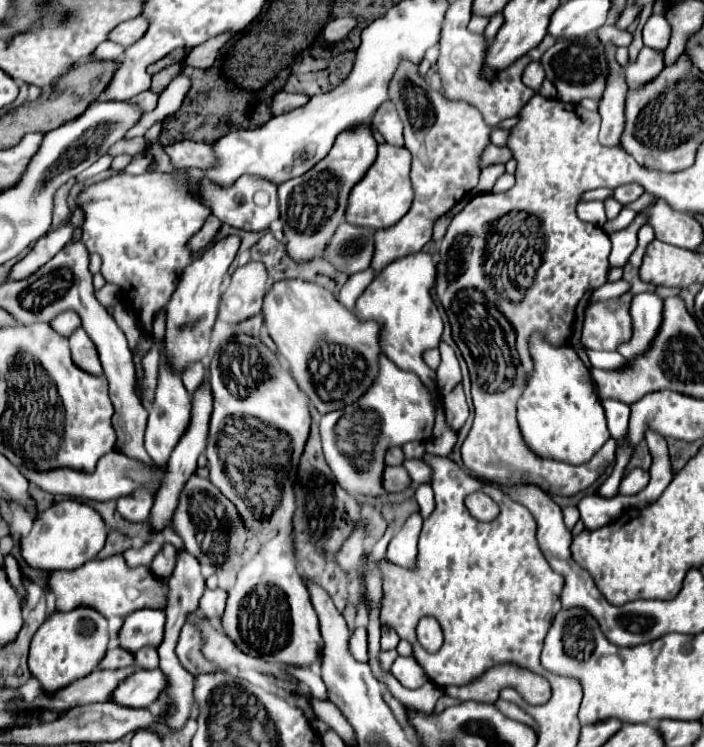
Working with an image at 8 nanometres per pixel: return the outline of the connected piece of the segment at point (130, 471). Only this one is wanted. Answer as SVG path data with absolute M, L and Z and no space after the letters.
M107 453L99 459L97 469L93 473L83 473L83 471L75 471L75 469L51 469L51 473L23 473L27 477L29 483L35 483L37 487L41 487L47 493L59 493L59 495L67 495L67 497L79 497L79 499L93 499L93 501L113 501L125 495L131 495L137 487L141 487L141 483L149 485L153 491L159 489L159 481L165 475L163 469L149 469L145 465L141 465L135 459L125 457L123 453Z

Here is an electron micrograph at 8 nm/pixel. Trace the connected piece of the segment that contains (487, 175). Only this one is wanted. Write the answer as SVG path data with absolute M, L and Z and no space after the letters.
M504 164L489 165L489 167L483 167L481 171L481 179L479 179L479 185L475 187L475 193L489 193L495 185L495 181L505 173Z

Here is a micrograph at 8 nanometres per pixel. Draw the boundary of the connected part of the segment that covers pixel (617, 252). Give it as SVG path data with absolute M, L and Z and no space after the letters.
M637 213L635 221L629 227L625 227L625 229L615 231L615 233L609 235L611 237L611 243L613 243L613 251L609 255L609 269L615 269L615 267L621 267L623 269L627 265L631 253L637 247L637 231L645 223L647 223L647 217L641 215L641 213Z

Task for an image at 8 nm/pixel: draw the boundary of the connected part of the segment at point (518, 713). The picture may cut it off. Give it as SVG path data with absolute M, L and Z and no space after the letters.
M499 699L495 705L497 705L497 709L499 709L503 715L507 715L509 719L515 719L515 721L519 721L519 723L527 723L533 731L539 731L539 729L537 729L535 719L533 719L533 717L529 717L529 713L525 713L525 711L523 711L521 707L517 707L515 703L509 703L509 701Z

